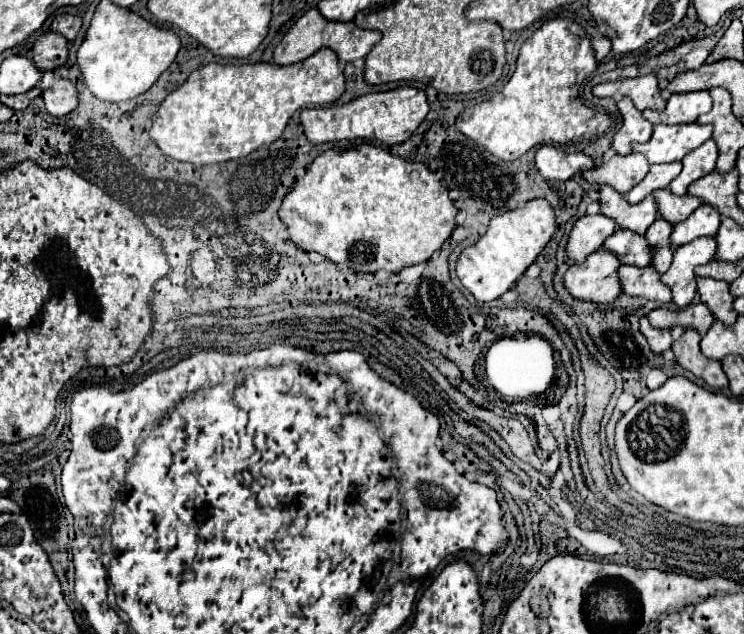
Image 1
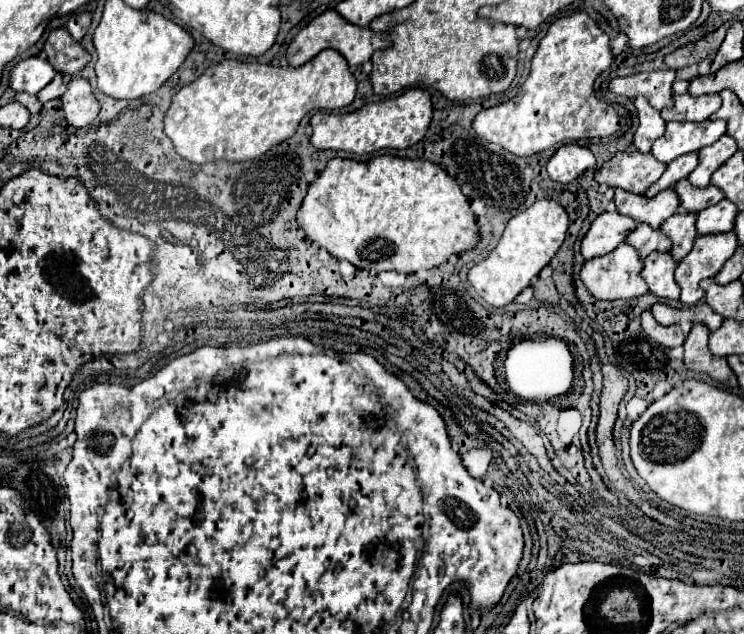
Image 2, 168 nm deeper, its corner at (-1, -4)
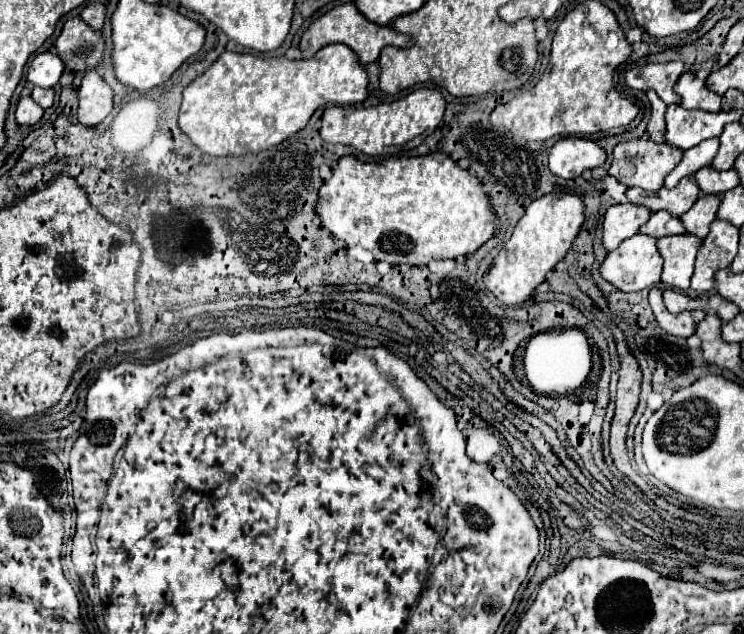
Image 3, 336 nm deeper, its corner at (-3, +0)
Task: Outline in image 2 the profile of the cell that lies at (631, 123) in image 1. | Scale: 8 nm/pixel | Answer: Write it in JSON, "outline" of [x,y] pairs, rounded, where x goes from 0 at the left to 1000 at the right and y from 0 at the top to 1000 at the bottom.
{"outline":[[[864,151],[853,155],[853,170],[856,170],[856,180],[859,180],[859,202],[853,208],[851,230],[862,240],[872,240],[878,221],[891,215],[894,189],[888,186],[888,177],[883,170],[878,170],[870,161],[870,155],[864,155]]]}

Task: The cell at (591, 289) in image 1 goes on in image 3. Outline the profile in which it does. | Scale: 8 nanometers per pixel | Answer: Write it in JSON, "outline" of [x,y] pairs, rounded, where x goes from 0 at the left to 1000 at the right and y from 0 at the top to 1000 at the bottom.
{"outline":[[[853,369],[843,379],[837,379],[832,385],[829,394],[819,397],[813,404],[813,410],[805,420],[805,429],[810,435],[810,442],[816,442],[819,448],[824,448],[829,457],[835,461],[859,461],[859,457],[875,457],[886,448],[886,435],[888,435],[888,420],[891,420],[891,407],[883,397],[880,388],[880,375],[867,372],[867,369]]]}

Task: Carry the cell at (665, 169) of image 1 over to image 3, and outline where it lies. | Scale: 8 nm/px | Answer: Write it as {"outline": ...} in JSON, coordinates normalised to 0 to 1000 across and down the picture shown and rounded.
{"outline":[[[956,218],[956,221],[945,221],[945,227],[940,227],[940,233],[926,233],[923,240],[918,240],[915,256],[897,274],[891,293],[905,297],[915,281],[931,278],[940,265],[953,262],[964,243],[964,233],[966,233],[966,221]]]}

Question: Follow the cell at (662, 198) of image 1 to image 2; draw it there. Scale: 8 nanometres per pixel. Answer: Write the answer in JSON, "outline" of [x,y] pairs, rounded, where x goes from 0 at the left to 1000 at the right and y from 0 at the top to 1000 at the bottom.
{"outline":[[[923,281],[907,290],[907,303],[915,309],[915,331],[923,331],[923,334],[942,334],[974,312],[974,306],[964,293],[934,297]]]}

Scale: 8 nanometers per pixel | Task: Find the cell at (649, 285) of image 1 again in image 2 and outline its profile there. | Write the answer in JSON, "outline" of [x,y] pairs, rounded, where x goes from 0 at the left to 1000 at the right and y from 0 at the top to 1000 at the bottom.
{"outline":[[[875,397],[875,404],[867,407],[867,445],[875,454],[875,464],[886,470],[910,473],[913,470],[913,448],[905,438],[905,429],[910,423],[910,410],[902,404],[902,397]]]}

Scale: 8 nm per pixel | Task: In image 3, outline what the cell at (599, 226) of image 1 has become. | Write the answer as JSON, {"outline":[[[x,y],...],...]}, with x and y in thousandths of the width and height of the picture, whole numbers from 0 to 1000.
{"outline":[[[827,322],[816,328],[810,344],[810,372],[808,385],[816,397],[827,394],[840,375],[856,369],[856,363],[870,350],[872,331],[853,322]]]}

